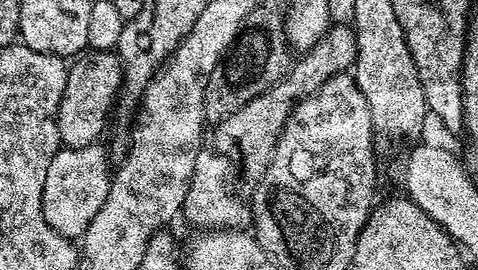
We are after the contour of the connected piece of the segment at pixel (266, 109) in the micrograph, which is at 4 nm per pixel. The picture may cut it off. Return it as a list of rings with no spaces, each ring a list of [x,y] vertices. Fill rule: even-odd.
[[[329,27],[320,43],[303,53],[304,61],[301,62],[300,68],[304,72],[298,73],[292,81],[289,79],[266,89],[262,95],[251,100],[246,106],[233,111],[232,121],[228,124],[228,140],[232,144],[237,144],[248,155],[250,163],[256,164],[259,160],[264,162],[271,157],[293,102],[311,96],[318,87],[318,81],[323,82],[328,77],[353,67],[356,58],[356,38],[353,29],[336,27]],[[311,68],[316,68],[317,80],[308,73]]]

